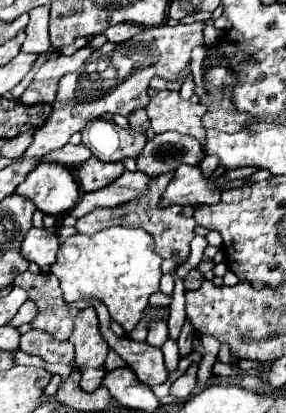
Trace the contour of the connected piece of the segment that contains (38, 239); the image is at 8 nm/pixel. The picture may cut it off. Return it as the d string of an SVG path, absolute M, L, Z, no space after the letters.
M31 227L25 233L25 239L21 243L21 255L27 261L37 263L39 267L49 267L55 263L57 257L57 249L59 249L59 239L45 231L43 227Z

